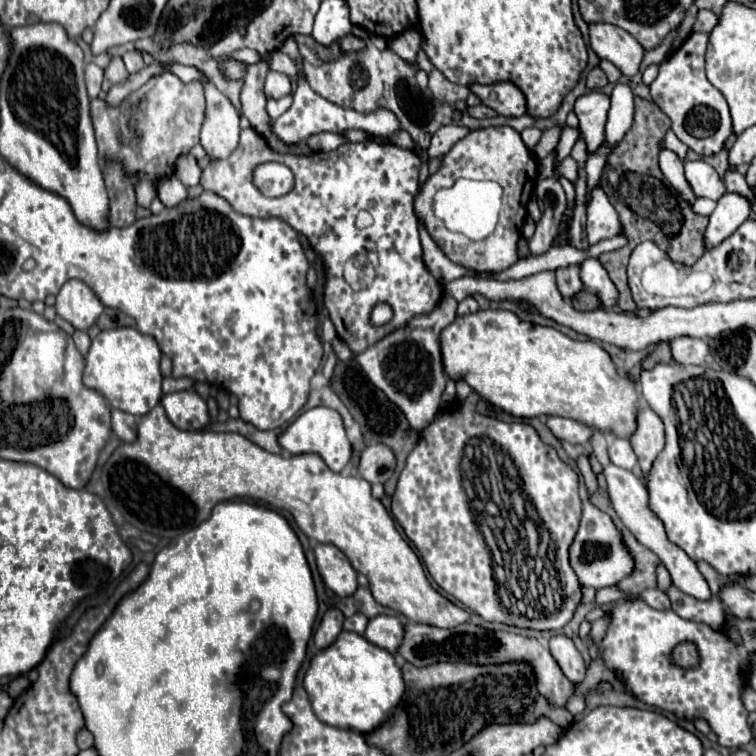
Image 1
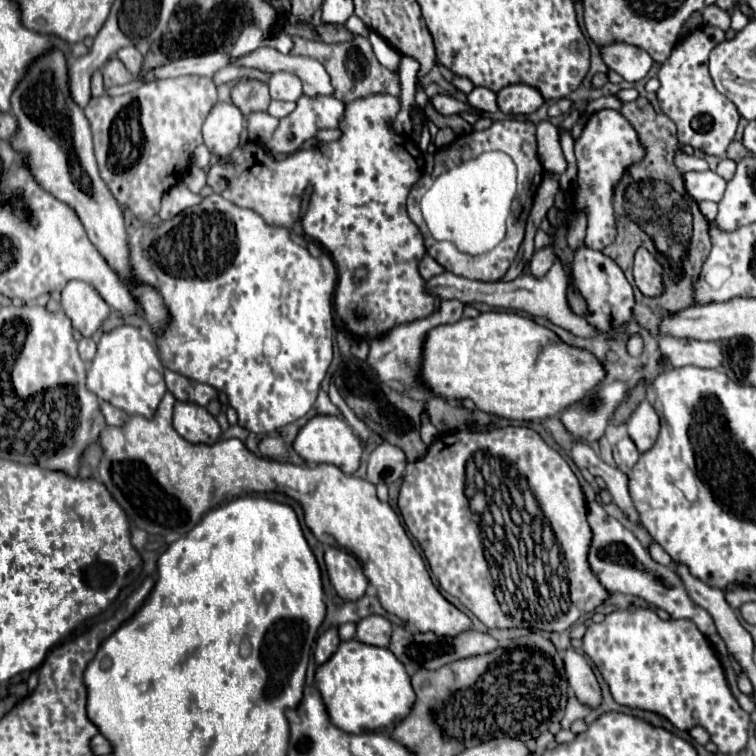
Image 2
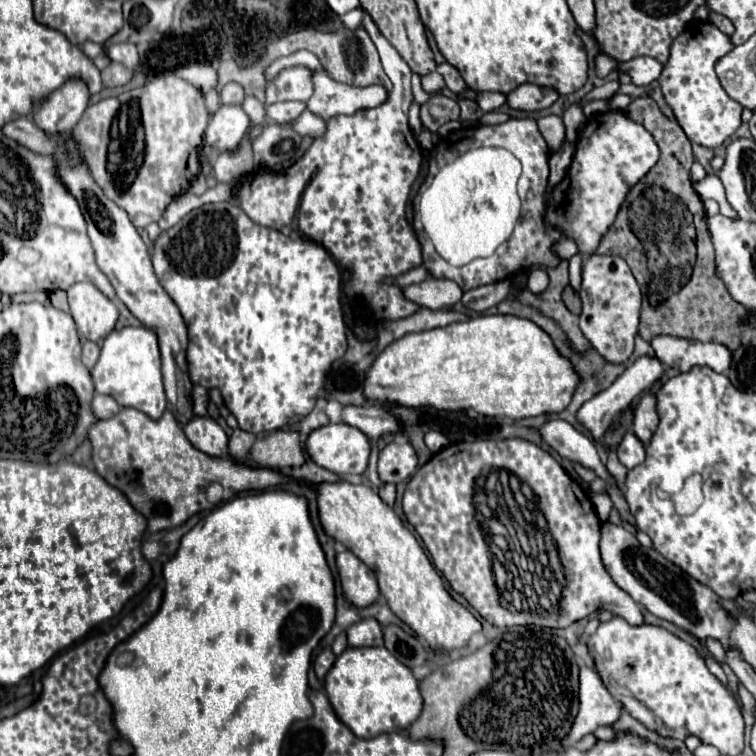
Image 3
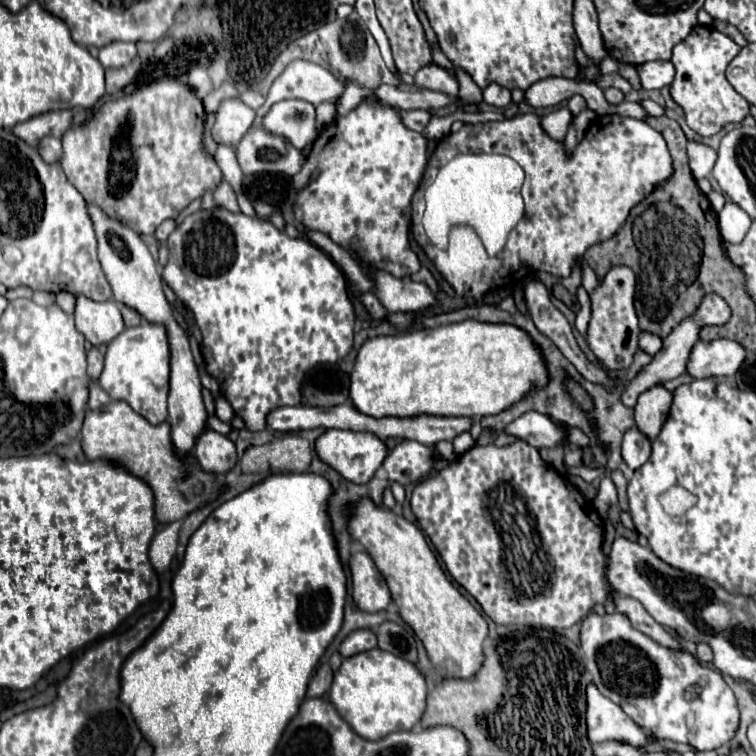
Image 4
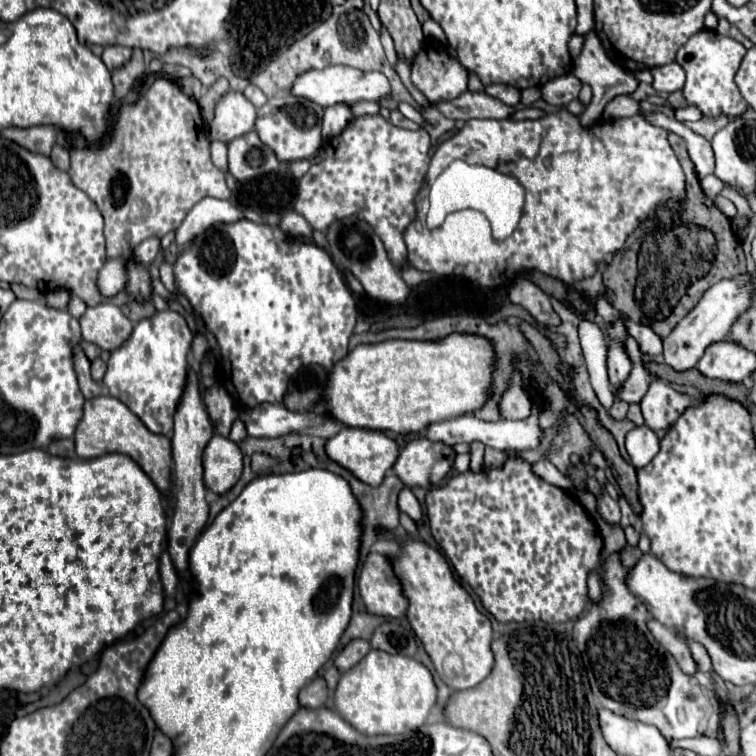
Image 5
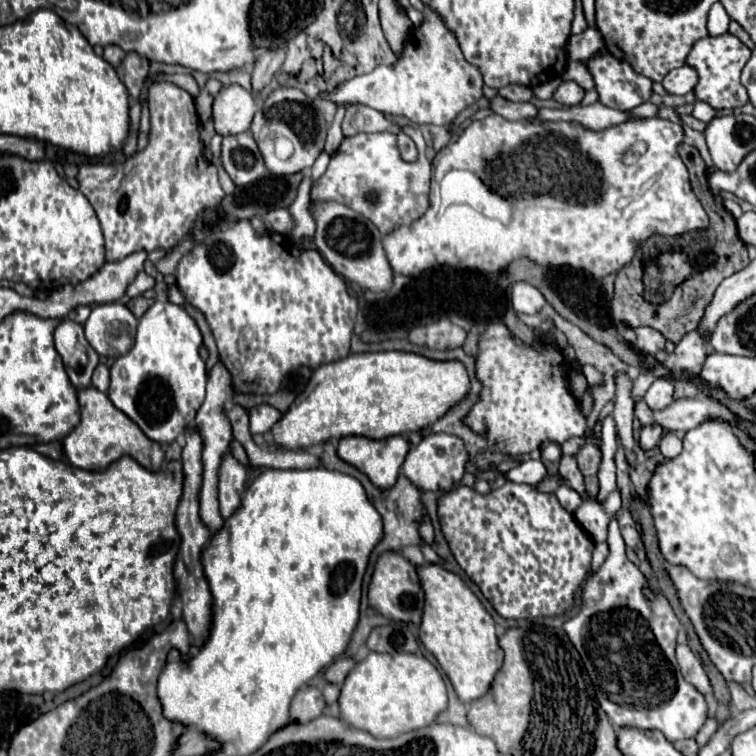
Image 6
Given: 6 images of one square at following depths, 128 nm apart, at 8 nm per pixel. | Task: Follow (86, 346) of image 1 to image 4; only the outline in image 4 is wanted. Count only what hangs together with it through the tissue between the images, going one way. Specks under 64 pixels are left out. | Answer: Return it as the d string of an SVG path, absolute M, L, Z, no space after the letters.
M92 348L88 352L88 376L92 380L98 380L102 374L102 368L104 368L104 356L96 348Z

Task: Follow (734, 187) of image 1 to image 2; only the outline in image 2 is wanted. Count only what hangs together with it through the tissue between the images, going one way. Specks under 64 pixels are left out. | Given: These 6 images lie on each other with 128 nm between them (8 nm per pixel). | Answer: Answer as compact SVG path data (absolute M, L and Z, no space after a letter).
M722 158L720 164L718 164L718 174L724 178L724 180L730 180L732 178L732 172L736 170L736 162L730 160L730 158Z

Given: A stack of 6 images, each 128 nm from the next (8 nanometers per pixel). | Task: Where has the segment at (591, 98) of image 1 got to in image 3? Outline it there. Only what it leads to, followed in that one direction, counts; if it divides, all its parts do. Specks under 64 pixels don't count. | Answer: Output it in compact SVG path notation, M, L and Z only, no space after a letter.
M618 110L598 114L586 122L568 176L560 184L556 184L554 190L548 194L548 158L552 152L546 140L542 138L536 120L512 118L496 126L478 126L472 130L470 136L470 146L500 146L520 160L522 176L518 182L518 194L524 208L508 244L504 244L504 248L500 248L496 256L478 258L462 268L452 268L434 250L432 244L422 244L426 270L434 278L454 280L464 292L506 280L512 274L520 272L520 268L556 268L560 264L560 258L552 252L552 246L562 236L572 238L578 244L582 256L590 256L598 248L598 242L608 232L612 222L616 220L616 214L624 204L628 192L656 166L660 158L660 148L654 136L642 124L636 124L624 112Z

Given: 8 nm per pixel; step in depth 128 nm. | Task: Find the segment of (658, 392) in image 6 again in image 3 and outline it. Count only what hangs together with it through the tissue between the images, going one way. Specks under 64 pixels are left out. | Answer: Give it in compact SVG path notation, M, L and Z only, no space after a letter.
M646 392L638 398L634 408L634 426L632 432L648 446L652 434L658 428L658 410L656 410L656 396L652 392Z

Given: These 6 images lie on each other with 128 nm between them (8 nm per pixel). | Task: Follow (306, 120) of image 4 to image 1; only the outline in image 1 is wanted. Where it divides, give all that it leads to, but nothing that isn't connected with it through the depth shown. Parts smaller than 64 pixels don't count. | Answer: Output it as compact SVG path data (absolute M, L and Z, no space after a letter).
M284 96L284 98L278 98L278 100L268 100L268 106L266 106L268 116L272 120L276 120L278 116L282 116L290 108L290 104L292 104L292 98L290 96Z

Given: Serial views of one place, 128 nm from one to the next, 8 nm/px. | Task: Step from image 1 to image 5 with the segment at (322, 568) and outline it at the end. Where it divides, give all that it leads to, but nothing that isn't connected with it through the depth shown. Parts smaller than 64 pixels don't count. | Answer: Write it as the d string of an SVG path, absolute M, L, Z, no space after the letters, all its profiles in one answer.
M370 552L358 580L360 596L370 614L400 618L408 610L408 598L404 596L402 582L394 574L390 558L378 552Z

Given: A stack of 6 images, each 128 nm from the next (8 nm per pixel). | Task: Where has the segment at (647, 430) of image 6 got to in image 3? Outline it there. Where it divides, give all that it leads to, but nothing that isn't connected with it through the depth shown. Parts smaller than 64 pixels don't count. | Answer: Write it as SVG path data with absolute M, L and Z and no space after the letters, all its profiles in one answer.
M628 432L628 434L624 436L624 440L622 440L620 446L618 446L618 458L620 458L620 462L622 462L628 470L644 462L644 458L646 458L644 444L640 442L640 438L638 438L636 434Z

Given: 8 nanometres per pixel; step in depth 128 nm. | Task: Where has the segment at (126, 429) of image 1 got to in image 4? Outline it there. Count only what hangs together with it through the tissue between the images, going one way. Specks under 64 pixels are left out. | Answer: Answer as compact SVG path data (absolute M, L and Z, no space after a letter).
M90 382L90 386L88 386L88 390L90 390L90 400L88 400L88 406L92 408L92 410L96 410L96 408L100 408L100 406L104 406L104 404L108 404L110 402L110 396L100 388L100 384L98 382Z

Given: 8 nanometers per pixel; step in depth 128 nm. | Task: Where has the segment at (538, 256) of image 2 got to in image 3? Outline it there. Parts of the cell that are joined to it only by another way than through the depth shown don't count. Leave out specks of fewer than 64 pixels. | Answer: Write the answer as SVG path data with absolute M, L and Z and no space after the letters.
M534 268L528 276L528 290L532 294L542 294L548 288L548 274L544 268Z

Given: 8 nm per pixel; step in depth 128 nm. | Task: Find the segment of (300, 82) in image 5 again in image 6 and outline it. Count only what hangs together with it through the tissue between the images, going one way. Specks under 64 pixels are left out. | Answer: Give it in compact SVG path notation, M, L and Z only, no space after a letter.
M426 6L422 24L410 30L402 54L392 66L378 66L370 74L342 82L332 94L326 94L326 98L344 106L360 102L388 116L406 116L414 124L446 126L464 108L484 96L482 88L482 74L474 64L466 62L456 34L444 24L436 10Z

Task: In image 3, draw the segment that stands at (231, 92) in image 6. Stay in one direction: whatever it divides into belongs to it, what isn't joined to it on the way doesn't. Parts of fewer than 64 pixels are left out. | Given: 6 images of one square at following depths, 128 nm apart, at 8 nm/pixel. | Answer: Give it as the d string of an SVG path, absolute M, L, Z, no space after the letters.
M222 104L220 110L212 116L204 140L216 152L224 152L236 148L250 126L250 118L242 106L236 104Z

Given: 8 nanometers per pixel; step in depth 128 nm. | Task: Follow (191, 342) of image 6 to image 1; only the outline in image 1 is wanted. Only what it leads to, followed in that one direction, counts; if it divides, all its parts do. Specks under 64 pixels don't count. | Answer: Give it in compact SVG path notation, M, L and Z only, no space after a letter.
M136 328L104 330L92 340L92 348L86 356L84 384L102 394L112 408L132 416L144 416L162 398L160 356L162 352L156 340L152 340L152 336L140 334Z

